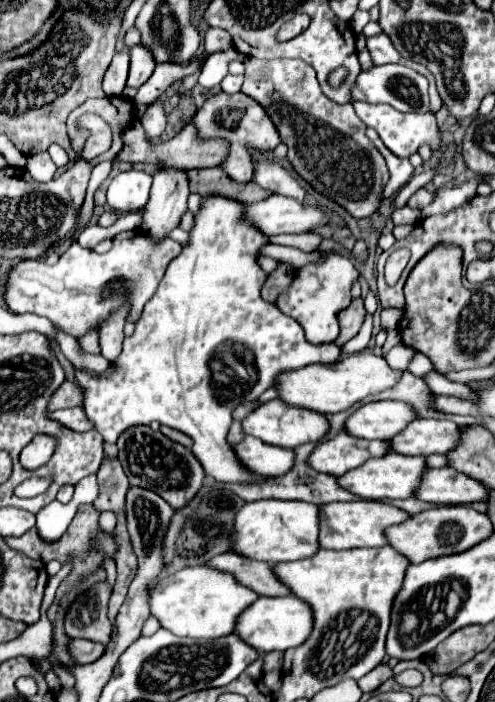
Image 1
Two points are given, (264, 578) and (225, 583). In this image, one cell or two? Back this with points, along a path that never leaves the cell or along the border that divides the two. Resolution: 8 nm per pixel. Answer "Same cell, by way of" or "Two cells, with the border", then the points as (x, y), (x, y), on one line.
Two cells, with the border (206, 564), (209, 568), (231, 574), (231, 576), (235, 577), (235, 580), (239, 581), (239, 584), (256, 592), (258, 597)

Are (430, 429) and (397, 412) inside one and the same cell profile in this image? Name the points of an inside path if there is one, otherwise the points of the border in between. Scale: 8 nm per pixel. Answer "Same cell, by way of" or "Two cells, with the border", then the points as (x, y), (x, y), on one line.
Two cells, with the border (388, 441), (391, 441), (393, 436), (399, 435), (399, 432), (402, 432), (403, 428), (406, 428), (413, 420), (418, 419)

